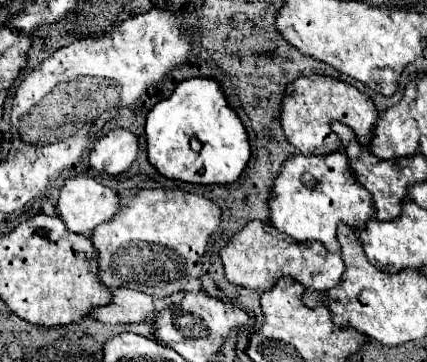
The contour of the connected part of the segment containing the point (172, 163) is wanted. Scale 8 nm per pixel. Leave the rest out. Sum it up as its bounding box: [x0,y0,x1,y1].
[145,77,251,185]

